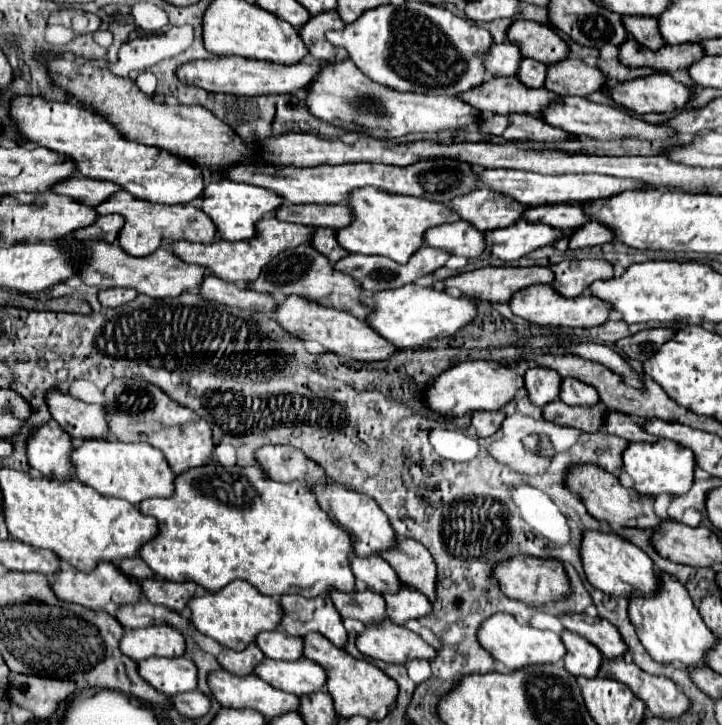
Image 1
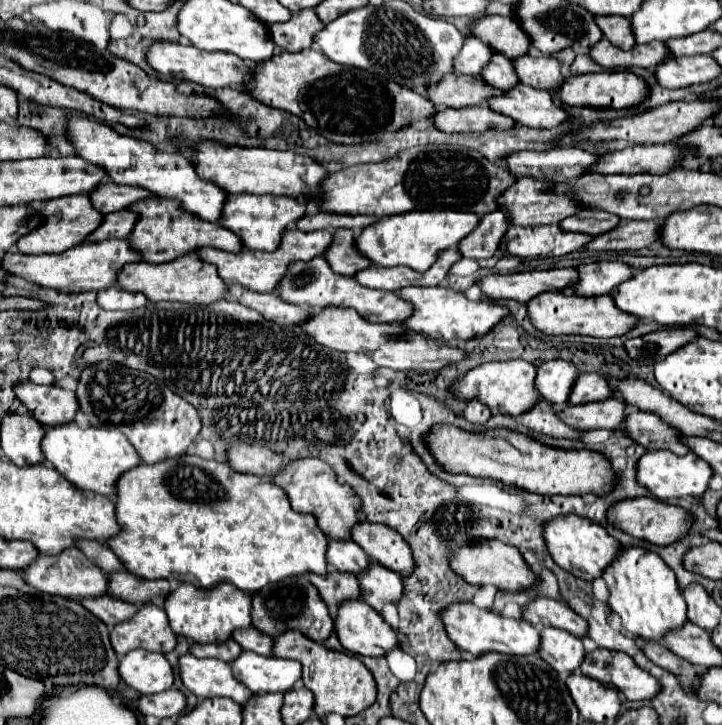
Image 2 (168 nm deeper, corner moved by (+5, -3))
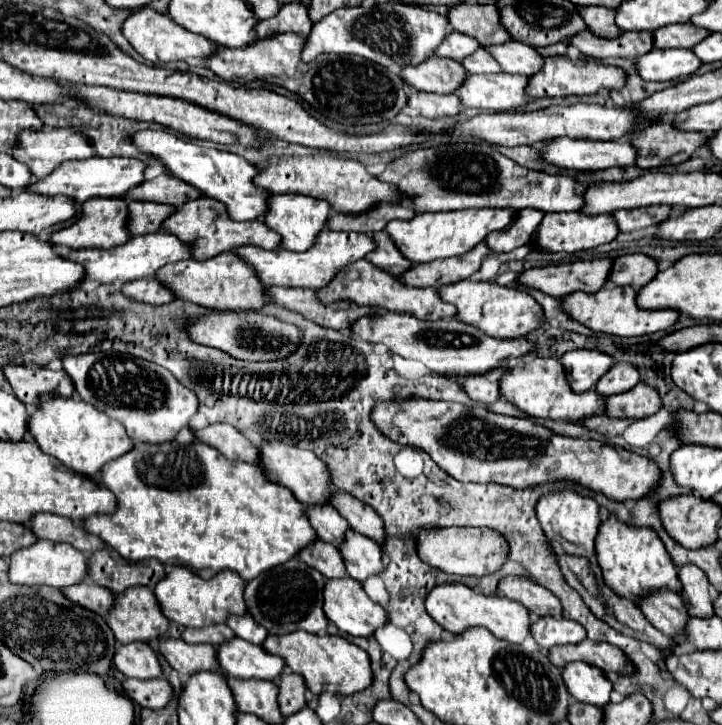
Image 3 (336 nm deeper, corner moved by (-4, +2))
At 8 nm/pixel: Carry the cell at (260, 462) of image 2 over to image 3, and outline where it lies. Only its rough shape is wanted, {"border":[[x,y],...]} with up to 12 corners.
{"border":[[228,423],[192,431],[228,459],[256,463],[258,445]]}

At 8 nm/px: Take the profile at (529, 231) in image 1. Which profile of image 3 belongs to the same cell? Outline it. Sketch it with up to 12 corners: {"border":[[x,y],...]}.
{"border":[[612,213],[546,215],[536,243],[576,253],[620,233]]}

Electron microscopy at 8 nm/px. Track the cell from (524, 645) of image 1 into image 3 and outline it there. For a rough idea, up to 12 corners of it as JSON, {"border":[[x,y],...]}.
{"border":[[444,583],[424,599],[428,615],[454,635],[486,627],[522,643],[526,607],[500,595]]}

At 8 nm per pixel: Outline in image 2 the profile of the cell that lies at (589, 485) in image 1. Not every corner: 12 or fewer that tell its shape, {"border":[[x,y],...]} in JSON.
{"border":[[627,498],[607,522],[633,538],[671,544],[693,516],[655,498]]}

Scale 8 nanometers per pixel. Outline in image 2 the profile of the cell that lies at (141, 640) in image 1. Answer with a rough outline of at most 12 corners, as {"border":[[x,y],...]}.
{"border":[[143,604],[133,620],[111,630],[119,656],[143,648],[173,652],[167,614]]}

